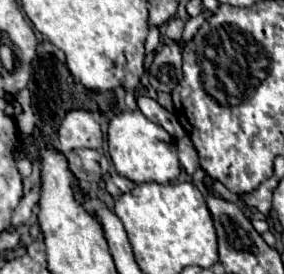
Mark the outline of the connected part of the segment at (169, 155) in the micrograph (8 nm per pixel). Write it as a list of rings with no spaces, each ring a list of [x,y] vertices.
[[[139,109],[123,111],[109,121],[107,143],[109,143],[109,157],[117,173],[135,183],[145,183],[145,181],[169,183],[175,181],[177,175],[181,173],[175,139],[161,125],[149,121]]]

